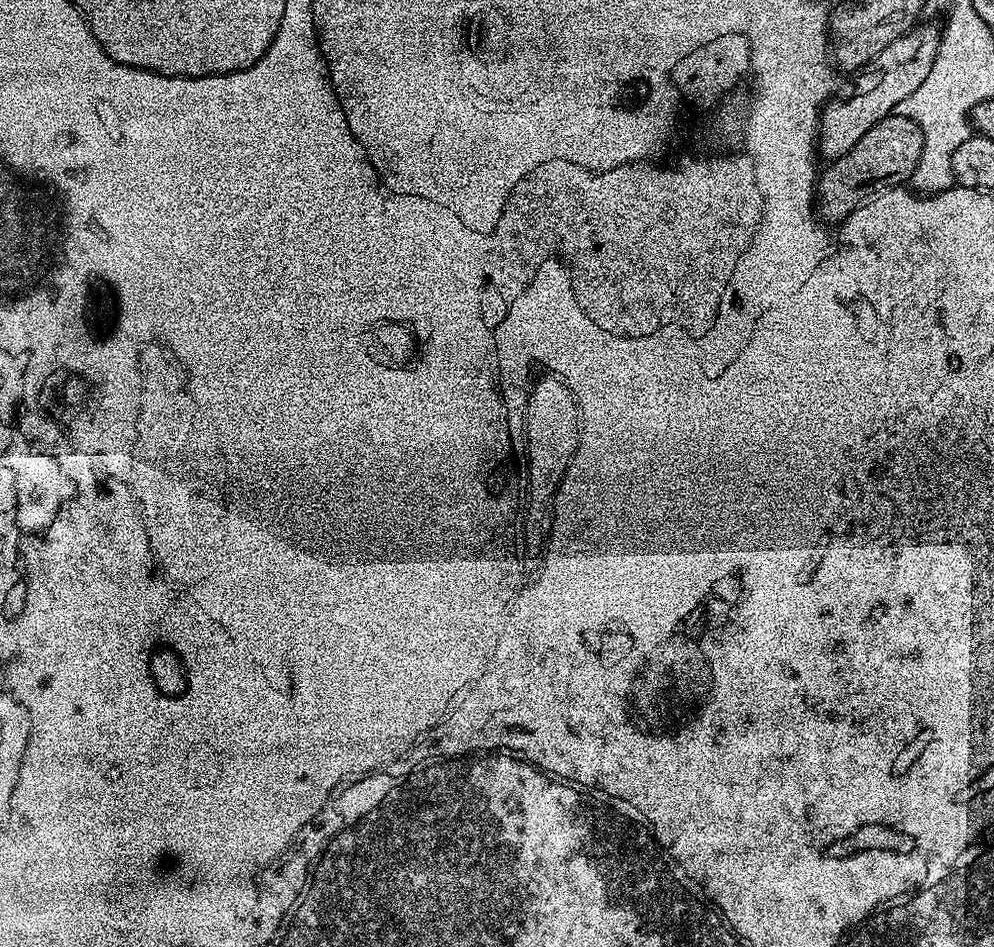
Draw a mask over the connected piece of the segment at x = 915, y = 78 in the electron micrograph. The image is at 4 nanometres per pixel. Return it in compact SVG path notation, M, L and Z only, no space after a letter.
M921 23L905 33L878 54L866 67L861 68L855 77L856 85L845 100L833 98L824 105L820 114L820 135L818 137L818 152L825 161L831 162L850 154L854 146L868 131L874 130L882 118L895 113L898 102L910 98L918 86L930 74L930 66L934 64L937 50L940 49L941 29L931 28Z

